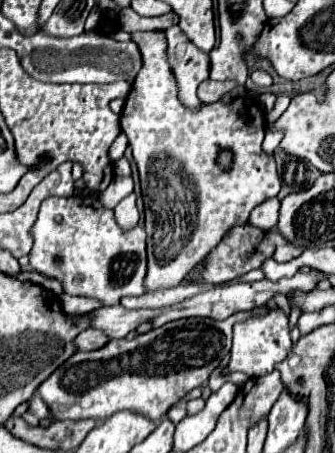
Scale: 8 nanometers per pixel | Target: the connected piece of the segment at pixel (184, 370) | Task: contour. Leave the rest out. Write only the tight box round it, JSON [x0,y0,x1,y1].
[39,306,267,422]

